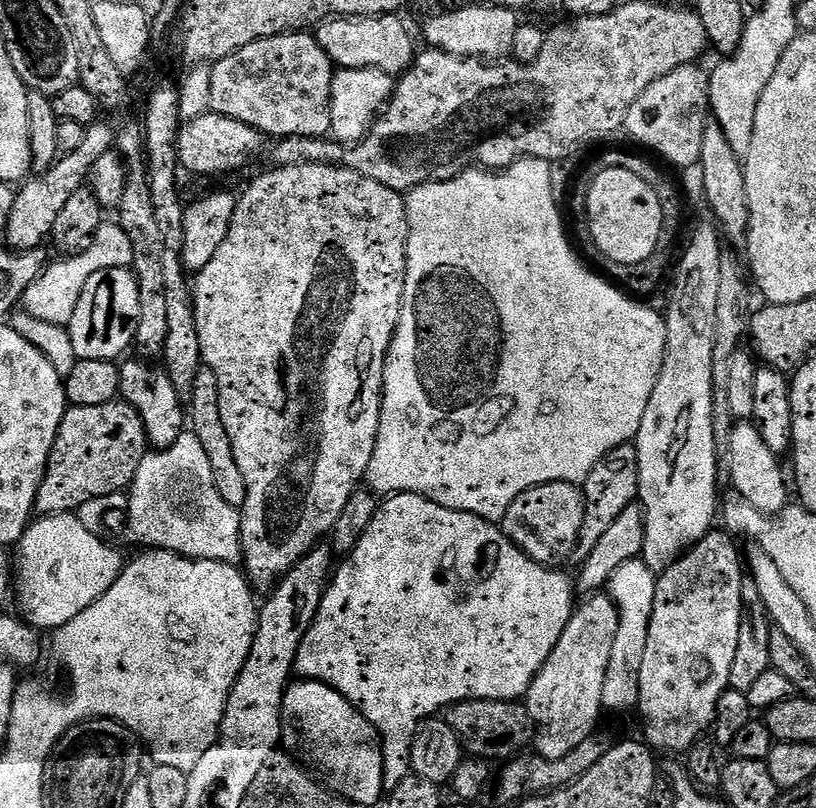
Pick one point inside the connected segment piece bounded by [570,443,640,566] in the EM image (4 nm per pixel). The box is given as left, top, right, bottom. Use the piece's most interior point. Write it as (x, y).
(613, 484)

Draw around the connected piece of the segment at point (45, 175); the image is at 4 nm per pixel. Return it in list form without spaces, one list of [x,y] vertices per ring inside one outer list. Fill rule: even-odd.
[[[97,122],[86,127],[86,138],[78,150],[63,153],[51,168],[43,169],[40,176],[33,175],[19,185],[18,195],[13,199],[10,216],[2,229],[7,247],[17,252],[31,252],[39,249],[43,240],[47,241],[54,230],[54,221],[58,213],[66,206],[66,201],[88,182],[90,170],[98,163],[102,154],[113,151],[116,146],[117,129],[108,124]],[[36,176],[36,177],[35,177]],[[33,179],[33,180],[32,180]]]

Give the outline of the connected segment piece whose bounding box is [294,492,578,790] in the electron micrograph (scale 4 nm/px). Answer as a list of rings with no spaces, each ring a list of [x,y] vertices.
[[[397,492],[389,495],[385,500],[388,501],[385,504],[383,501],[377,507],[374,522],[366,526],[366,534],[362,534],[356,549],[343,557],[344,565],[341,568],[339,565],[335,569],[328,588],[324,592],[318,614],[306,638],[302,638],[302,646],[296,655],[294,672],[297,677],[305,681],[327,684],[329,688],[345,696],[368,719],[368,723],[376,729],[382,741],[384,786],[385,789],[391,790],[410,774],[412,737],[416,735],[416,729],[423,721],[443,713],[454,704],[461,704],[464,700],[519,701],[527,697],[528,688],[534,682],[538,670],[542,670],[546,658],[550,658],[554,646],[558,646],[558,638],[562,638],[562,630],[566,630],[570,622],[578,604],[578,593],[571,575],[567,576],[562,572],[563,570],[557,570],[555,567],[548,567],[537,560],[530,559],[504,533],[503,527],[497,526],[493,521],[484,520],[469,512],[450,510],[416,492]]]

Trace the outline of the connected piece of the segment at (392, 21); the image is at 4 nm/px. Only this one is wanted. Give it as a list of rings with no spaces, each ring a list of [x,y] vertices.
[[[399,15],[366,16],[363,18],[329,18],[315,29],[316,41],[326,50],[337,69],[377,68],[394,78],[407,72],[418,55],[412,32]]]

